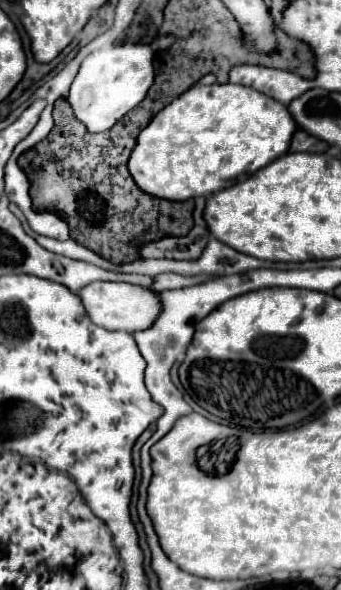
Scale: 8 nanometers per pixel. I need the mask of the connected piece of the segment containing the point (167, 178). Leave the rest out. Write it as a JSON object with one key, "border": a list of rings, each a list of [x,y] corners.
{"border":[[[195,84],[183,92],[183,96],[175,98],[161,112],[157,112],[147,128],[139,132],[137,144],[129,158],[129,172],[143,192],[157,198],[189,200],[197,196],[209,196],[233,186],[241,180],[241,176],[255,174],[259,168],[285,154],[295,126],[297,124],[285,104],[277,104],[277,100],[271,100],[269,96],[263,96],[261,92],[255,92],[247,86]]]}

